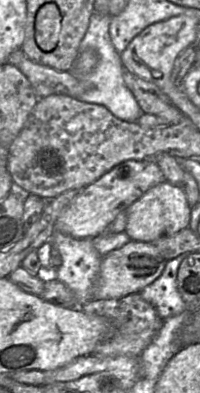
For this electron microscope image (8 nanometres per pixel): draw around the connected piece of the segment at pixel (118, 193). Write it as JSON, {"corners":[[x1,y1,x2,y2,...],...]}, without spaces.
{"corners":[[152,159,128,160,113,167,82,192,62,211,55,222,55,231,78,239,95,239,108,232,116,216,139,199,150,188,166,181,157,163]]}

